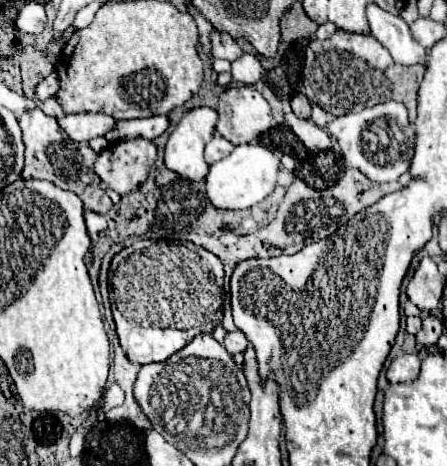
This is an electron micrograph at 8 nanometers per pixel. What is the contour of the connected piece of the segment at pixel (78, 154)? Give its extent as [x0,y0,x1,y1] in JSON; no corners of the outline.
[19,109,113,215]

